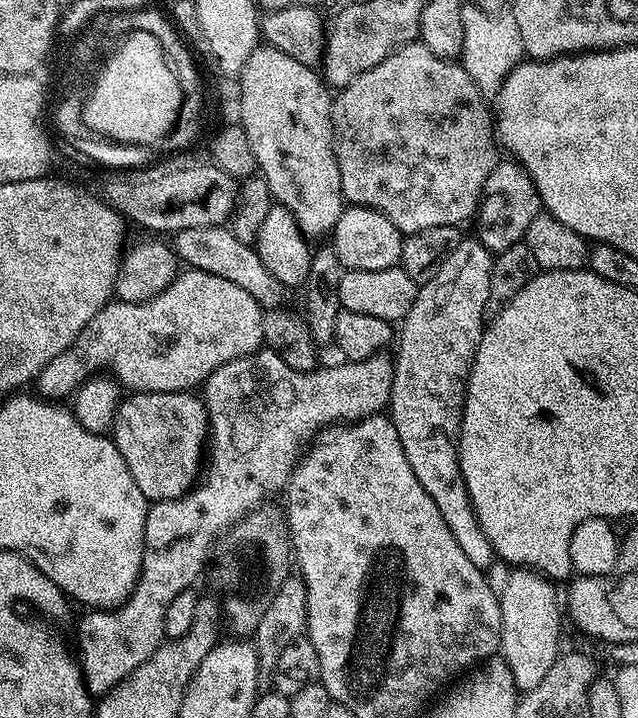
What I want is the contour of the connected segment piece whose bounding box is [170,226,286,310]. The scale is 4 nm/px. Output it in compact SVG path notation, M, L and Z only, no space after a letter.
M231 227L183 228L171 237L170 243L173 252L176 253L177 261L184 263L185 260L188 268L200 268L203 272L218 274L222 278L226 278L226 282L234 282L234 286L242 286L242 290L246 290L259 302L261 309L276 310L283 305L280 303L283 302L284 295L286 295L284 285L278 282L278 278L274 278L274 274L270 274L270 270L266 270L266 266L262 266L262 258L256 253L255 247L246 242L240 242L232 233Z

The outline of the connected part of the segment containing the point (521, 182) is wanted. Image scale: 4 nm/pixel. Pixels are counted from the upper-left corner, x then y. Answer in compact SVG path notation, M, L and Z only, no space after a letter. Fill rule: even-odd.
M511 158L501 159L494 166L494 170L490 170L490 178L486 178L484 195L480 197L480 206L478 209L480 229L474 232L475 239L480 240L482 246L486 246L489 252L493 254L506 250L510 246L523 241L526 230L530 230L530 222L534 222L534 218L539 216L541 211L540 195L528 171Z

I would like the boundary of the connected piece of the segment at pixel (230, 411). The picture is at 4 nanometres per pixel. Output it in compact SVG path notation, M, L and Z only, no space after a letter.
M267 350L259 352L251 352L249 356L240 356L237 360L226 362L222 366L218 366L218 370L214 370L208 375L208 379L202 385L202 399L204 401L204 409L208 412L208 431L210 433L210 443L206 448L207 464L206 471L201 475L196 487L189 490L186 495L177 500L157 500L149 507L148 517L146 518L146 530L144 531L144 553L142 554L142 570L138 582L134 586L134 590L129 594L127 600L115 610L88 610L85 611L85 616L81 618L80 625L76 628L76 640L80 643L80 652L78 651L78 663L81 672L84 673L84 685L88 687L88 695L93 698L103 698L108 695L110 690L114 690L119 684L125 683L128 676L134 670L138 670L138 666L142 666L142 662L146 662L146 658L150 658L150 654L154 654L154 650L158 650L165 643L166 637L164 634L164 623L166 622L166 609L170 607L170 602L174 602L174 598L178 594L182 594L182 590L193 587L197 582L196 579L206 572L206 565L209 563L210 557L214 552L214 545L219 541L228 529L233 528L243 516L247 516L249 512L253 512L255 508L261 507L265 503L267 496L272 496L276 491L283 489L287 485L288 480L292 476L292 472L296 465L300 463L301 456L304 455L309 447L310 441L321 430L335 426L341 422L355 422L364 420L367 416L375 416L383 413L389 407L392 398L392 379L394 378L394 360L391 355L377 354L366 358L365 360L348 360L344 364L336 364L333 368L317 367L311 372L299 372L298 370L290 370L290 366L286 366L286 362L282 362L282 358L278 358L278 354Z

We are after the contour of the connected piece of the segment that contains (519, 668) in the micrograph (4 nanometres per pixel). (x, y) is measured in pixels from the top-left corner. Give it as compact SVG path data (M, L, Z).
M513 567L504 584L504 589L499 589L500 613L502 614L502 626L500 627L499 655L510 666L510 674L514 674L514 682L521 693L534 690L550 666L554 666L556 657L561 655L560 648L560 612L562 616L562 600L556 597L557 585L541 572L534 572L531 568Z

